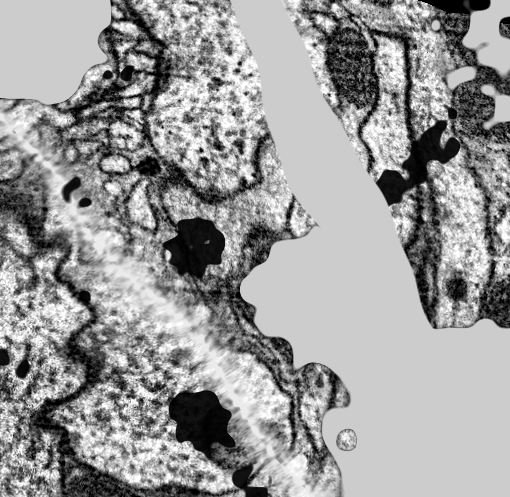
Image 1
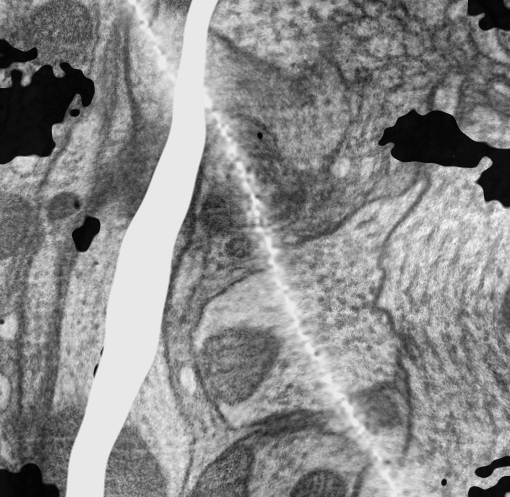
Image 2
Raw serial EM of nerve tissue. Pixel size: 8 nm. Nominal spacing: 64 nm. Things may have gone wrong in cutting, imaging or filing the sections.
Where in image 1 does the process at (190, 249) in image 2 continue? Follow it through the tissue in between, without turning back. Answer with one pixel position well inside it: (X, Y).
(314, 404)

